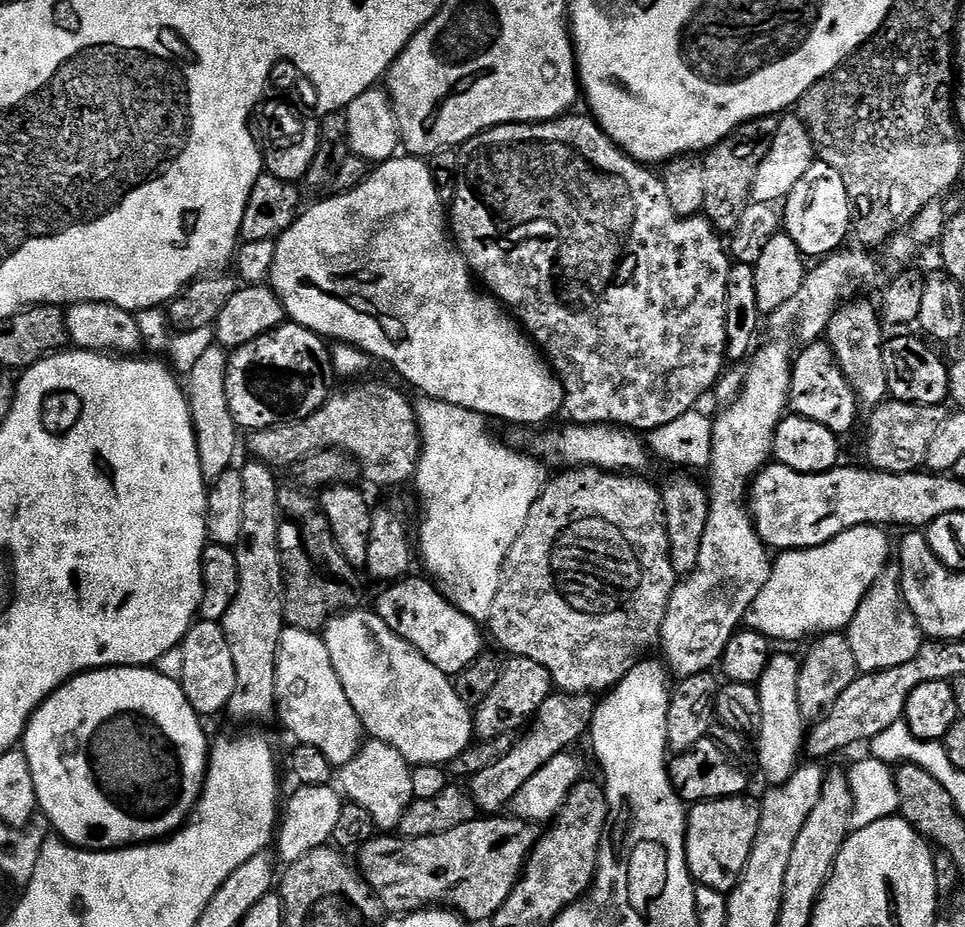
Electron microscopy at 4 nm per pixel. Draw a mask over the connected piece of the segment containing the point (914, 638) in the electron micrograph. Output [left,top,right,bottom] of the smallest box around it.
[846,566,922,674]

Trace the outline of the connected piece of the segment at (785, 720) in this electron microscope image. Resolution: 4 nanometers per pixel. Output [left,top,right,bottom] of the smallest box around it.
[754,651,806,786]

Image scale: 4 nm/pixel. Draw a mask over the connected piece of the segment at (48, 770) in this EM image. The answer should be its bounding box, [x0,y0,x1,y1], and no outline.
[22,667,210,852]

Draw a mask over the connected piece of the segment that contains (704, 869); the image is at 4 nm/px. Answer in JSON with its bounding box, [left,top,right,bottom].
[684,795,760,894]

